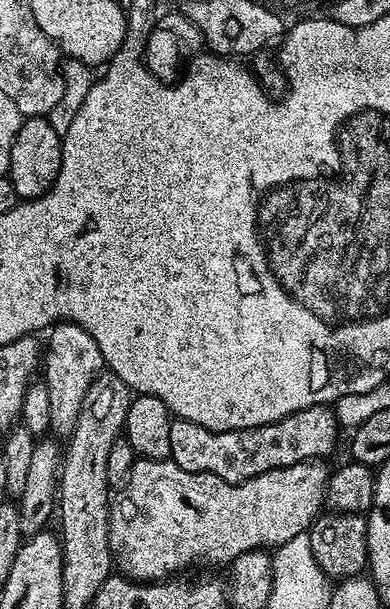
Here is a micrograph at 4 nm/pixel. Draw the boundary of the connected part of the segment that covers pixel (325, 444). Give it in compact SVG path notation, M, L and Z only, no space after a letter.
M330 404L305 407L305 411L297 411L280 421L274 421L261 427L249 427L237 431L221 431L214 433L209 427L201 427L192 421L172 420L169 427L170 460L177 463L185 471L194 473L212 473L229 483L239 485L243 481L253 479L257 475L265 475L265 471L273 471L277 467L293 467L293 463L327 459L339 441L341 426Z

